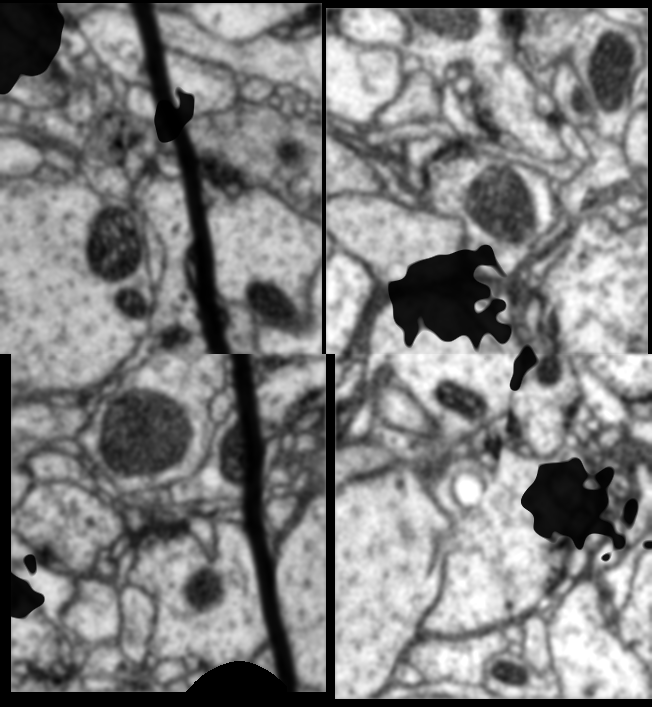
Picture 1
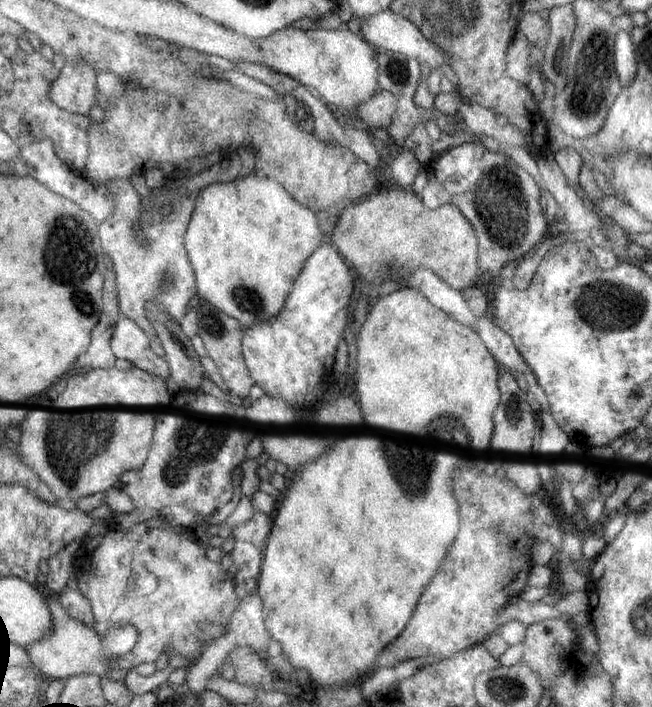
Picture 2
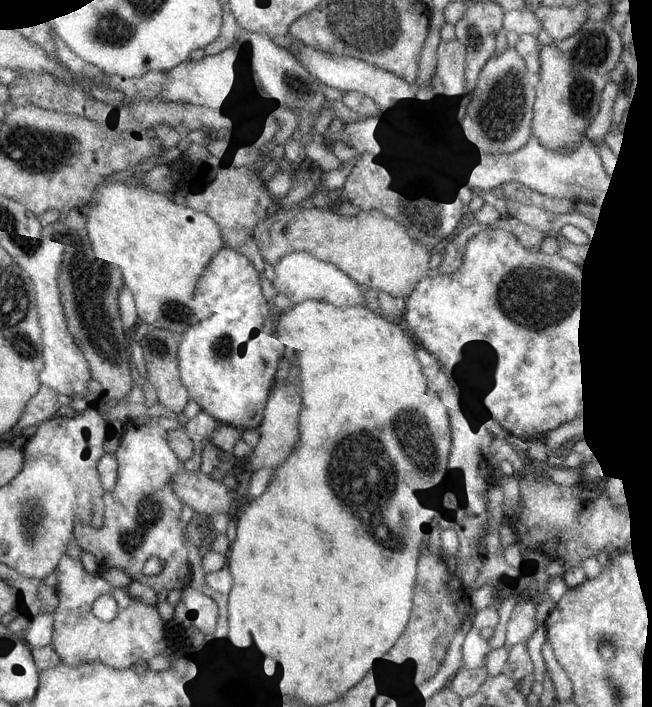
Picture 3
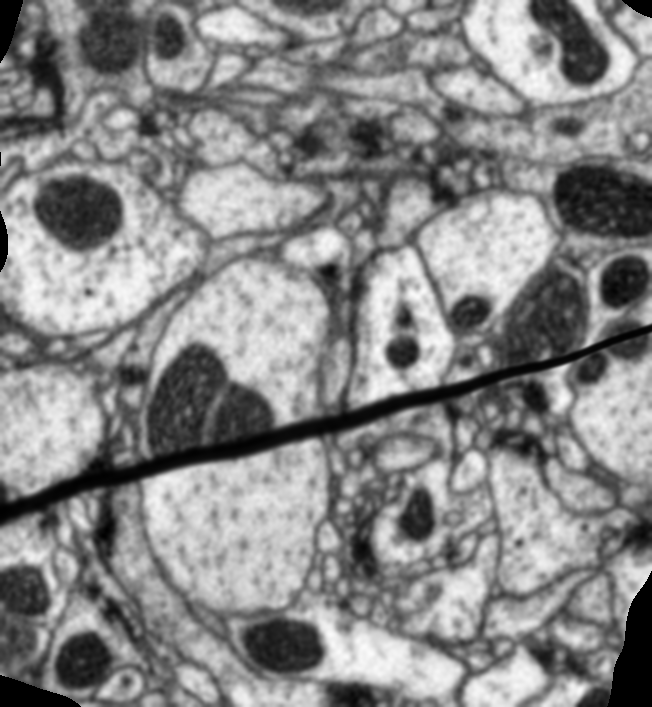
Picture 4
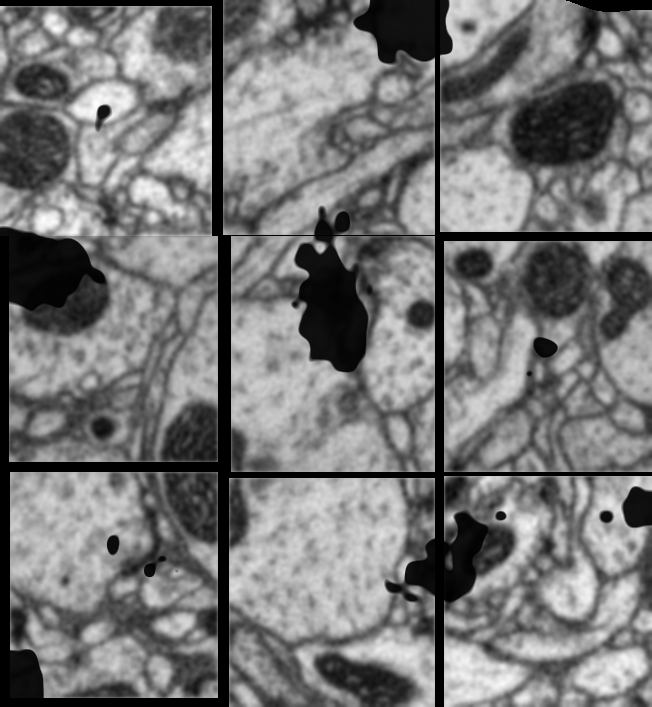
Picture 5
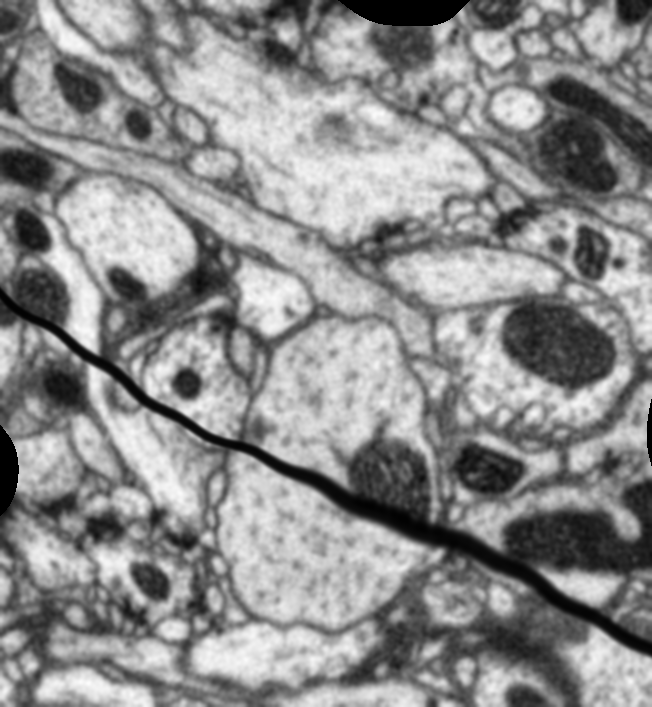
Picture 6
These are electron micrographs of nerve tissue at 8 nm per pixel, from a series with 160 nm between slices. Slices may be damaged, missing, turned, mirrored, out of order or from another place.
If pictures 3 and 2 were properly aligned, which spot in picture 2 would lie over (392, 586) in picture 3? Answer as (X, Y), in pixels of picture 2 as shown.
(428, 544)

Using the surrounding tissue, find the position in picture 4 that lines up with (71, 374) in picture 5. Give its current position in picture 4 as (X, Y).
(67, 304)

